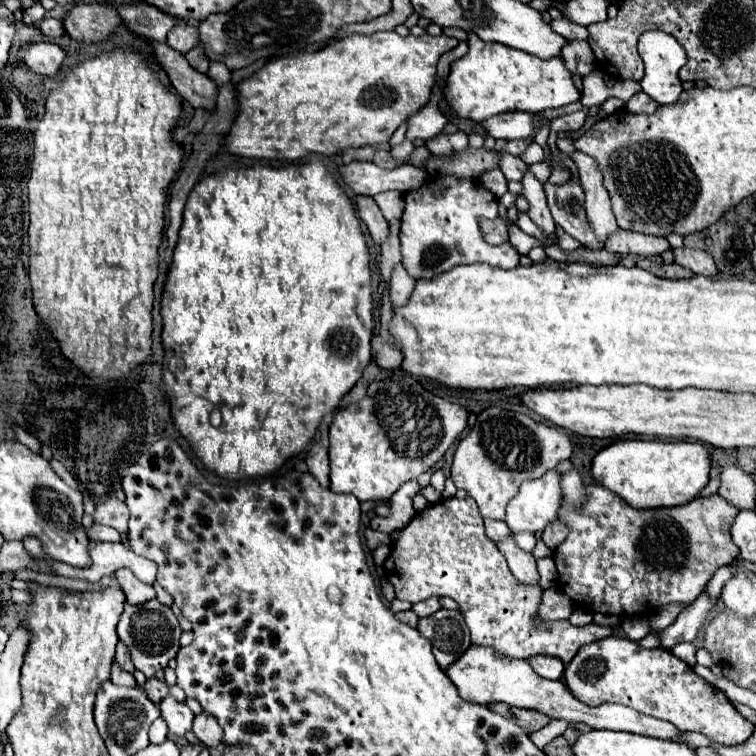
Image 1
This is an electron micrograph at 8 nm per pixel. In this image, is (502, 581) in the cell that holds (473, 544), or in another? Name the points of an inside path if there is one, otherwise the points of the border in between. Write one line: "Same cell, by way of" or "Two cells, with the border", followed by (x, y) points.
Same cell, by way of (480, 559), (485, 573), (494, 577)

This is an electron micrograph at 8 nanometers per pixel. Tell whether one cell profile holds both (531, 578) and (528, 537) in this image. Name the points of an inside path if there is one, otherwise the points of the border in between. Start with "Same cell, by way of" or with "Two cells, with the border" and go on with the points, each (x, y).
Two cells, with the border (513, 535), (518, 547), (524, 550), (524, 552), (532, 553)

